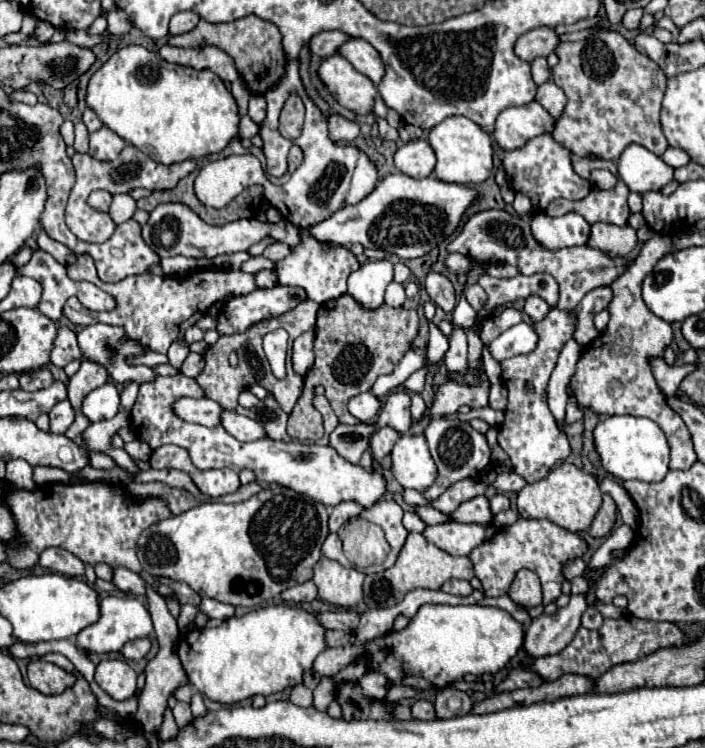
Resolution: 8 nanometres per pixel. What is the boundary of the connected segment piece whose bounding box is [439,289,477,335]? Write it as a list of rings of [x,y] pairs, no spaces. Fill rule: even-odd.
[[[463,289],[460,301],[457,307],[453,309],[453,315],[451,315],[449,319],[441,321],[441,323],[439,323],[439,329],[441,329],[445,335],[451,335],[453,327],[463,327],[463,329],[471,331],[473,325],[475,325],[475,319],[477,319],[477,311],[467,303],[467,299],[465,299],[465,289]]]

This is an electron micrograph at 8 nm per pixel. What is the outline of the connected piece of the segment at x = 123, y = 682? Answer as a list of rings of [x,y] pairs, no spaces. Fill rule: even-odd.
[[[103,659],[95,667],[97,685],[113,699],[123,701],[135,695],[137,673],[121,659]]]

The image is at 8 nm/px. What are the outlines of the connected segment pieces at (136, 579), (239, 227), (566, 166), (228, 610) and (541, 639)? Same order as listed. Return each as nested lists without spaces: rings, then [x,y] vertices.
[[[117,567],[115,575],[113,575],[113,583],[119,591],[123,591],[127,595],[133,595],[133,597],[143,597],[145,595],[145,581],[139,573]]]
[[[167,203],[157,205],[157,209],[151,211],[149,221],[143,225],[143,241],[163,259],[173,255],[187,255],[187,257],[215,257],[221,253],[237,253],[247,251],[253,243],[259,243],[261,239],[271,237],[279,243],[285,243],[289,247],[295,247],[301,243],[301,229],[285,219],[279,223],[261,223],[259,219],[239,219],[221,227],[205,223],[197,213],[193,213],[185,203]]]
[[[543,135],[541,139],[535,137],[529,143],[525,143],[519,149],[513,151],[505,151],[499,145],[493,145],[495,155],[501,159],[501,165],[507,173],[507,179],[511,183],[511,187],[517,193],[523,193],[531,199],[533,205],[533,215],[535,213],[543,213],[547,209],[547,205],[557,199],[583,199],[585,195],[589,195],[591,191],[591,183],[581,179],[571,165],[571,151],[565,149],[561,143],[557,143],[553,139],[553,135]]]
[[[203,599],[199,605],[201,611],[205,611],[209,617],[217,617],[217,619],[229,619],[235,615],[235,607],[219,603],[215,599]]]
[[[579,593],[571,595],[569,603],[553,615],[543,613],[535,617],[525,631],[525,649],[529,657],[559,653],[581,627],[581,615],[587,607],[587,593]]]

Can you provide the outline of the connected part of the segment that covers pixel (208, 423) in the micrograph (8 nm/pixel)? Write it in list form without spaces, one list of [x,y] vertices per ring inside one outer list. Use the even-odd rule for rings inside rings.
[[[183,397],[173,405],[175,413],[191,423],[199,423],[205,427],[215,427],[221,423],[221,411],[223,407],[219,403],[215,403],[213,399],[189,399]]]

